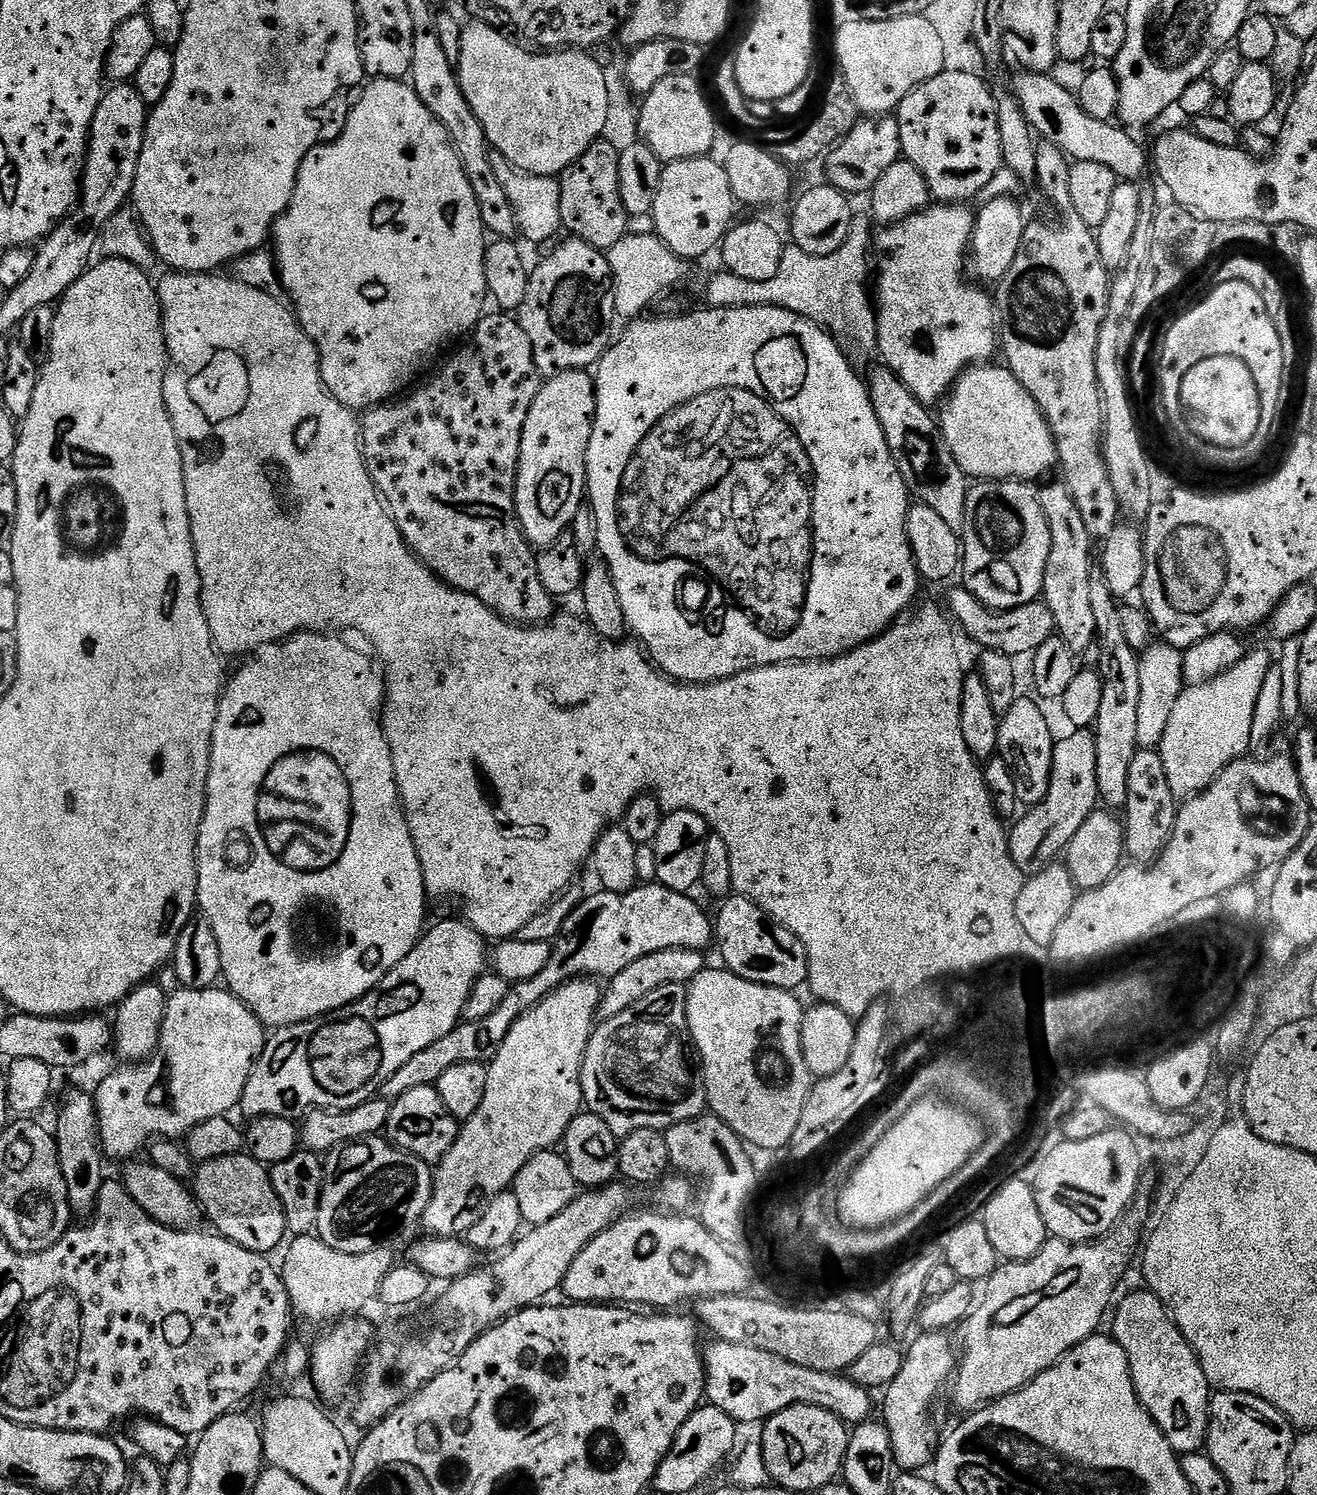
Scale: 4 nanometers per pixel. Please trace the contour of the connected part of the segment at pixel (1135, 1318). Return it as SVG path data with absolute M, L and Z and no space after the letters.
M1129 1291L1124 1297L1126 1298L1120 1305L1119 1303L1115 1305L1110 1332L1120 1343L1122 1350L1126 1350L1126 1358L1130 1362L1130 1374L1140 1404L1154 1418L1154 1422L1162 1430L1162 1434L1177 1454L1199 1452L1205 1447L1208 1438L1210 1389L1200 1360L1196 1357L1196 1351L1188 1345L1187 1338L1181 1334L1180 1327L1168 1313L1168 1307L1153 1292Z

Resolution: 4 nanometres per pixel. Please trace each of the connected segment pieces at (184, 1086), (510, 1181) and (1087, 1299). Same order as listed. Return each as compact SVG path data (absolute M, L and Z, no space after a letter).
M227 987L180 988L176 993L173 991L169 995L166 1018L162 1022L160 1047L152 1059L133 1066L120 1066L124 1068L110 1073L94 1088L100 1146L105 1157L109 1161L128 1162L144 1143L147 1145L153 1138L184 1138L202 1122L228 1116L231 1108L239 1105L246 1082L264 1052L265 1043L265 1025Z
M592 978L569 980L568 983L563 984L562 987L555 988L541 1004L535 1004L530 1011L520 1016L518 1022L516 1022L510 1030L510 1034L506 1034L506 1042L502 1042L498 1054L487 1065L488 1077L486 1078L486 1094L482 1098L482 1106L478 1106L478 1110L471 1118L463 1121L460 1136L435 1169L434 1187L432 1197L430 1198L430 1206L426 1206L426 1210L424 1211L422 1228L425 1228L425 1233L433 1236L463 1237L470 1230L470 1226L474 1226L474 1222L478 1222L478 1218L482 1218L482 1214L486 1214L486 1206L490 1206L492 1199L498 1194L509 1191L509 1189L515 1185L516 1176L522 1170L522 1166L526 1166L526 1162L530 1162L530 1158L537 1156L539 1152L547 1152L555 1149L557 1145L563 1141L566 1130L570 1126L572 1119L581 1115L584 1095L582 1094L582 1086L580 1085L580 1071L584 1065L584 1055L586 1054L588 1043L592 1037L594 1025L598 1020L600 994L602 991L601 985L598 986L596 984L599 983Z
M1124 1222L1095 1242L1070 1244L1066 1240L1049 1238L1042 1250L1038 1250L1038 1254L1029 1260L1001 1263L983 1285L984 1301L981 1304L979 1301L973 1307L962 1325L964 1352L962 1348L954 1383L951 1385L953 1402L960 1408L968 1408L964 1410L975 1410L991 1404L993 1400L1001 1400L1011 1392L1026 1387L1074 1346L1097 1335L1101 1331L1100 1323L1103 1322L1104 1315L1105 1320L1109 1315L1116 1286L1118 1290L1124 1272L1133 1263L1132 1254L1135 1250L1137 1253L1141 1244L1142 1236L1140 1240L1139 1234Z

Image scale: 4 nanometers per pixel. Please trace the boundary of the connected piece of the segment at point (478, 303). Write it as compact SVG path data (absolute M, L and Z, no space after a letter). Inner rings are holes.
M379 78L365 83L360 99L353 104L343 124L344 129L337 140L332 140L329 144L317 144L310 150L310 154L306 154L306 158L302 158L290 206L276 220L270 240L273 245L276 243L276 268L280 271L280 281L288 292L288 300L296 313L296 321L302 326L302 330L306 330L320 355L324 384L330 394L347 408L367 410L378 408L399 397L413 383L411 380L423 370L424 363L443 344L450 343L455 336L467 337L481 316L485 315L484 300L486 304L489 299L484 265L486 229L478 210L478 198L474 198L470 178L466 178L466 170L462 170L462 162L454 150L450 134L442 126L442 122L438 122L438 118L430 114L430 110L426 110L426 102L418 98L411 83L403 79Z

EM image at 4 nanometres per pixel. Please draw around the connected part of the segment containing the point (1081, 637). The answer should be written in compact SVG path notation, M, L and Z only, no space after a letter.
M1062 482L1048 484L1039 489L1040 505L1050 526L1050 558L1046 558L1046 574L1042 599L1054 614L1056 635L1070 646L1070 650L1082 654L1086 646L1097 642L1093 606L1089 599L1090 574L1094 567L1094 541L1082 522L1082 513L1074 506L1070 490Z

